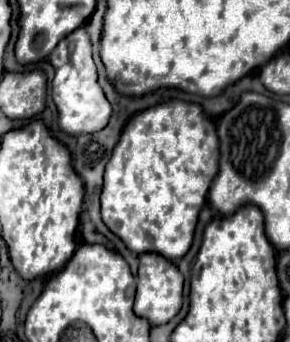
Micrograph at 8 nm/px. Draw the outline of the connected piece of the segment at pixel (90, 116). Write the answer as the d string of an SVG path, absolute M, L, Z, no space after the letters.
M77 27L69 35L65 35L51 51L49 61L55 67L51 95L59 111L59 127L69 135L93 133L97 129L103 129L111 115L111 103L97 83L97 69L91 57L91 39L85 27Z

